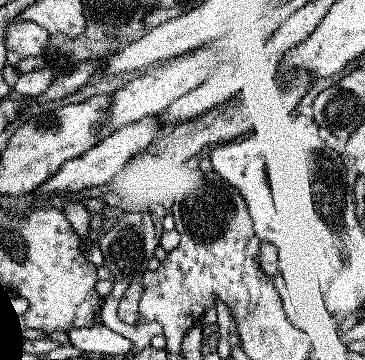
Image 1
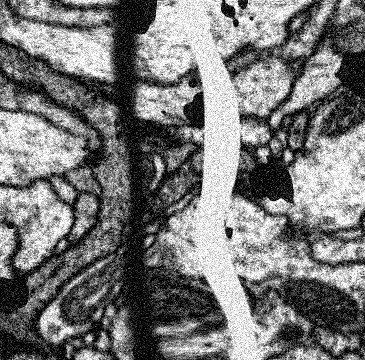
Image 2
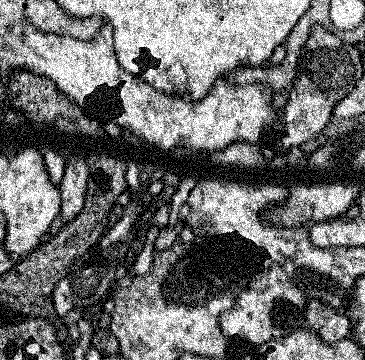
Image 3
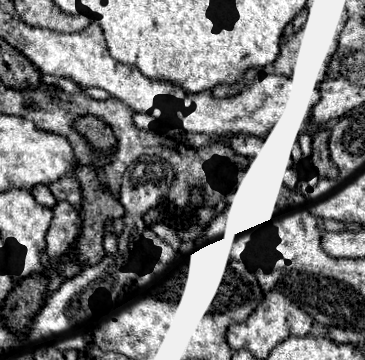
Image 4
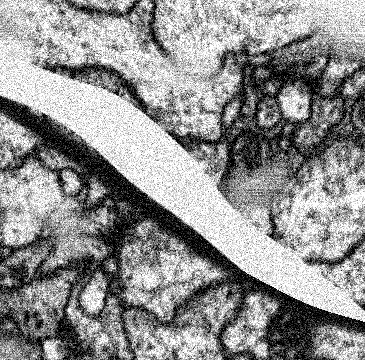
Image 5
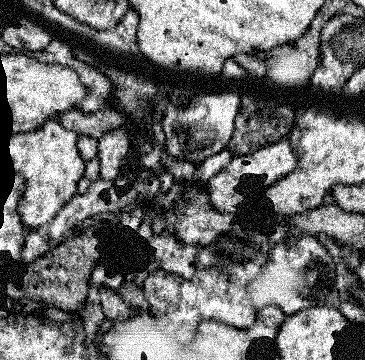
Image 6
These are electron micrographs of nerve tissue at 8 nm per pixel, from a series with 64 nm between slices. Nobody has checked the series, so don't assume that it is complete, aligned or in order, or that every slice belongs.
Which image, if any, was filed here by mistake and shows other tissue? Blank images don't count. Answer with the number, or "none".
1

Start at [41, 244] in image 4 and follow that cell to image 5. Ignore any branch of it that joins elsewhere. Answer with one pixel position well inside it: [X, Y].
[27, 195]

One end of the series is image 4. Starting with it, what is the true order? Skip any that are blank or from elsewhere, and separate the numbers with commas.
4, 2, 3, 6, 5

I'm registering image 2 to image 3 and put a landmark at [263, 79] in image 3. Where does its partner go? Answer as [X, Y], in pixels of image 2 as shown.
[269, 56]

